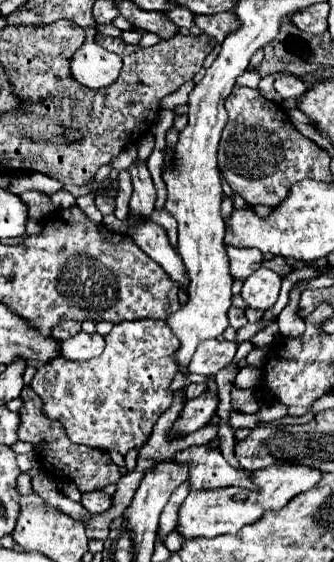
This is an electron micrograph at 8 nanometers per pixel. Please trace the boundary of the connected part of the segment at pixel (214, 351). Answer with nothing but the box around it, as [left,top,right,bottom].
[189,340,235,376]

